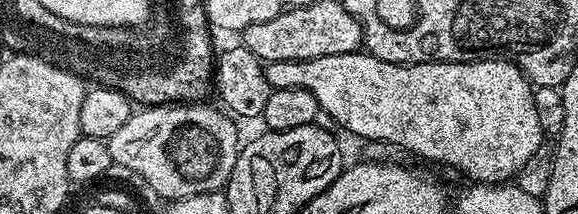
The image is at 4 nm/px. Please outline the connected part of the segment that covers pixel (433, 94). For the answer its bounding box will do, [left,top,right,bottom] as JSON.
[264,50,544,184]

